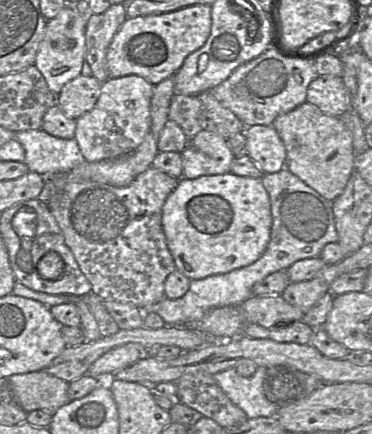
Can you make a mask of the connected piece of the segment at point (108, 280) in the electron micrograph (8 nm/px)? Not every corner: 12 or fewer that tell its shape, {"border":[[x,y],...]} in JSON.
{"border":[[179,179],[85,181],[47,206],[92,294],[141,310],[176,267]]}

